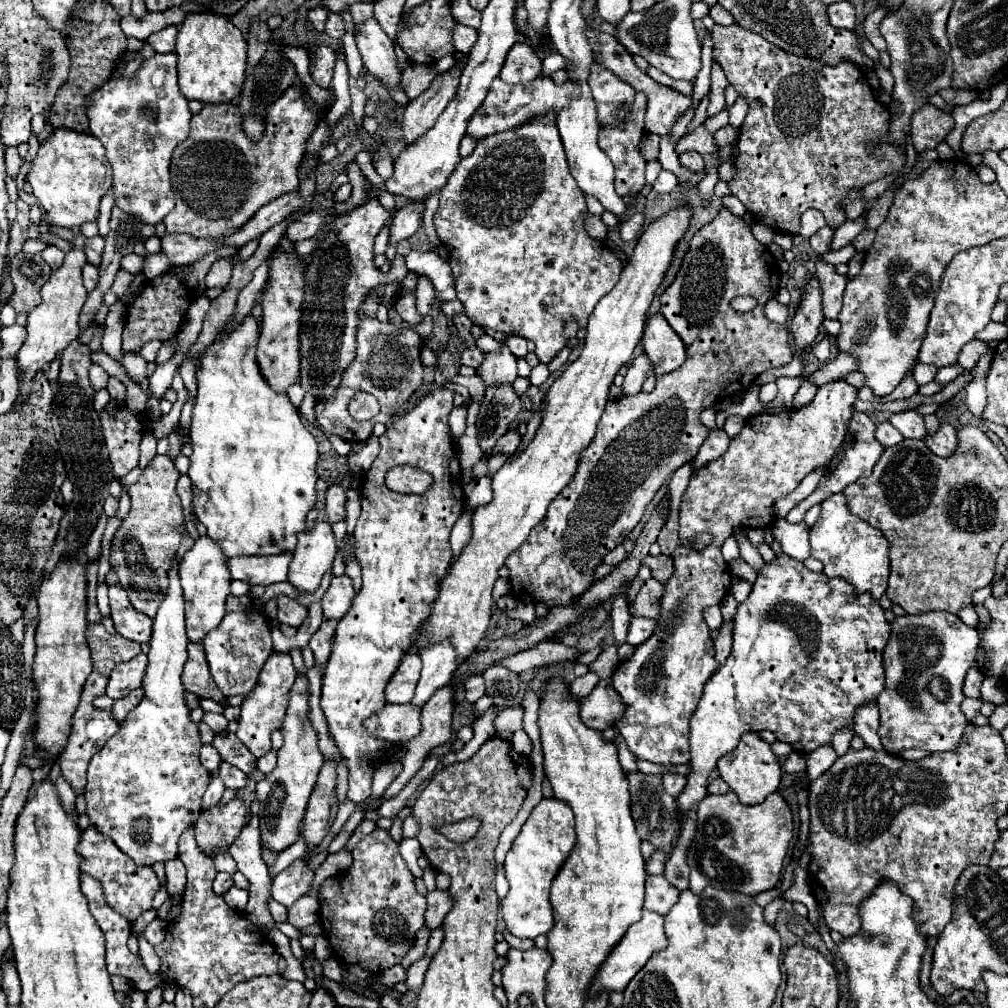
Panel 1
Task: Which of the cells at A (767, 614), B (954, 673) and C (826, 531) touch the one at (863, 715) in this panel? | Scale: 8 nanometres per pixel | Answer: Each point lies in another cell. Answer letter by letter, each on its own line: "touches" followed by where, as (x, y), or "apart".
A: touches (856, 710)
B: touches (878, 724)
C: apart

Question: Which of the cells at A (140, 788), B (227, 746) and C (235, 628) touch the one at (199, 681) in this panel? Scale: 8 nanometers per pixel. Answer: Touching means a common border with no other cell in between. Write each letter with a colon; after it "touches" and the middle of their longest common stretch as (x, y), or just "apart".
A: touches (183, 667)
B: apart
C: touches (210, 672)

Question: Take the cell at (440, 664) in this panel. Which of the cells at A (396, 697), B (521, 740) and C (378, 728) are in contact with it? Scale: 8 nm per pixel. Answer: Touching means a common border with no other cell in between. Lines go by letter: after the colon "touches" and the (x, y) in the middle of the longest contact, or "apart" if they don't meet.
A: touches (419, 675)
B: apart
C: touches (414, 706)

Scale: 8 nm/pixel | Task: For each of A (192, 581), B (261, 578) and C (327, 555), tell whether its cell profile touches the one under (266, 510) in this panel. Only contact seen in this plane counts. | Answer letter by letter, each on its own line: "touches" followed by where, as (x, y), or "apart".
A: touches (218, 545)
B: touches (260, 555)
C: touches (297, 535)

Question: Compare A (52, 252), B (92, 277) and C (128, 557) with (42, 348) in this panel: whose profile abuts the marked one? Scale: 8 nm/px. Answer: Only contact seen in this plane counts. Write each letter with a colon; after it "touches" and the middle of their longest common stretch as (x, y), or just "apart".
A: touches (60, 264)
B: touches (81, 278)
C: apart

